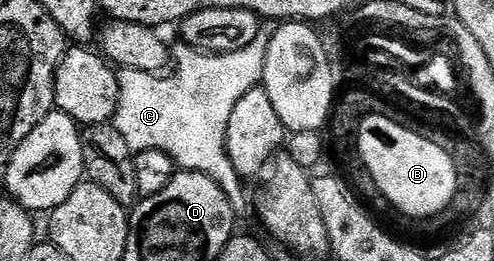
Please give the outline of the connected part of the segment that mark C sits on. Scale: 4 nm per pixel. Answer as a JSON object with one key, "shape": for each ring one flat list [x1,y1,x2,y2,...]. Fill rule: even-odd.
{"shape":[[262,24,259,35,243,51,202,53,188,47,174,48,172,69,168,75,123,69,117,73,119,103,111,124,127,139,134,154,163,151,173,164,191,173,207,175,227,195,234,218,254,216,254,202,245,194,242,174,231,163,227,142,231,111,237,109,243,95,254,92,263,82,267,47,274,26]]}

